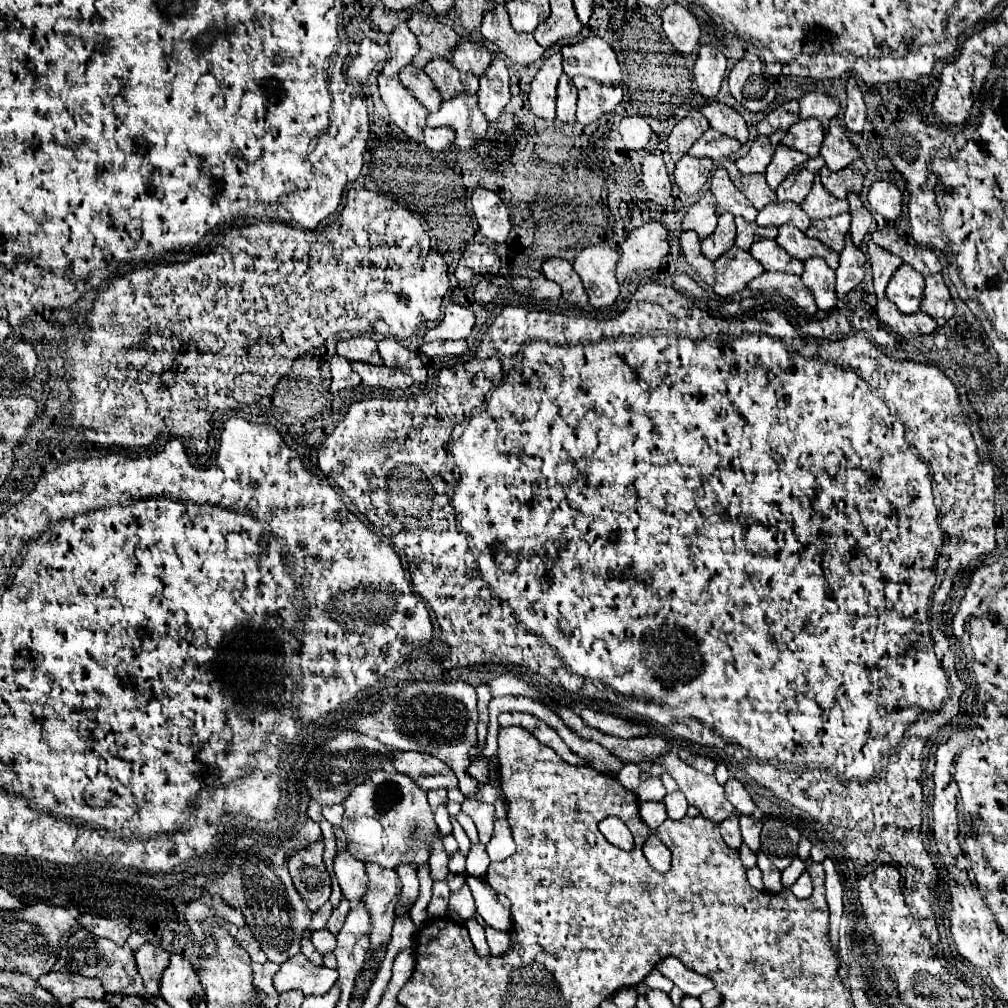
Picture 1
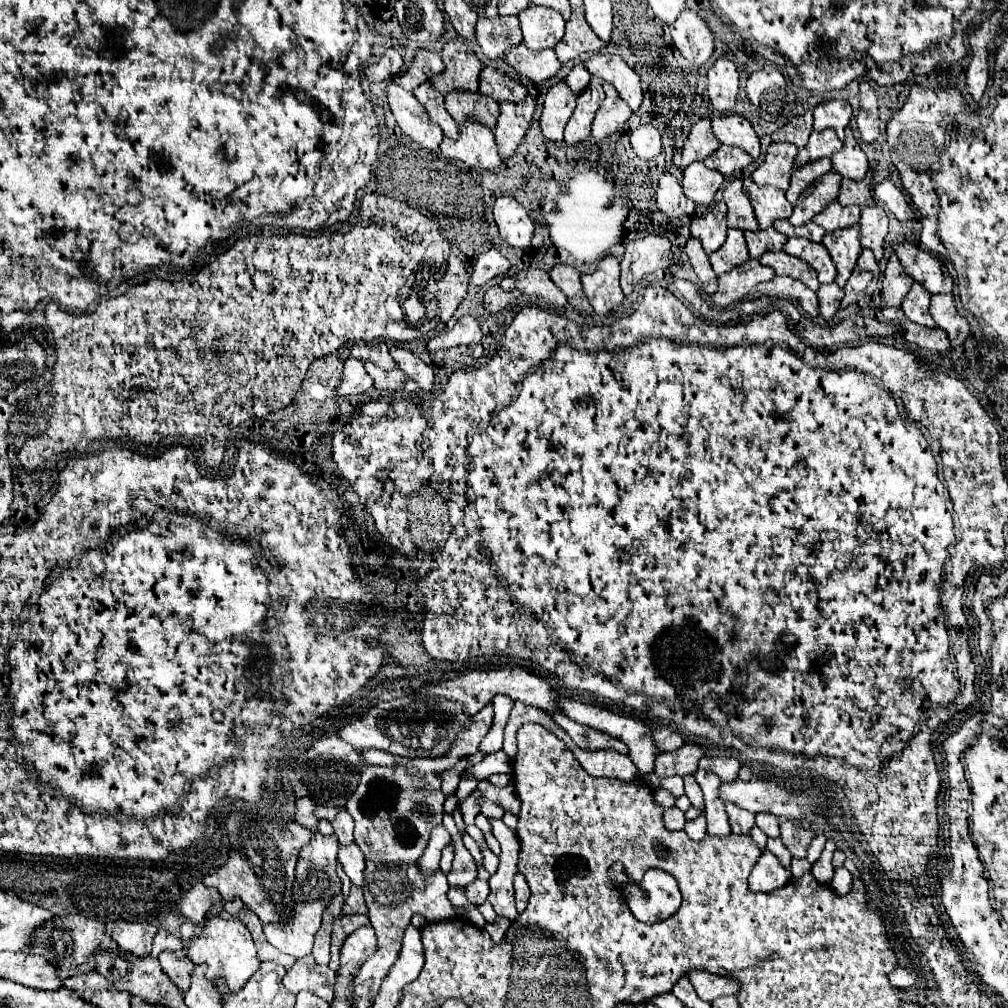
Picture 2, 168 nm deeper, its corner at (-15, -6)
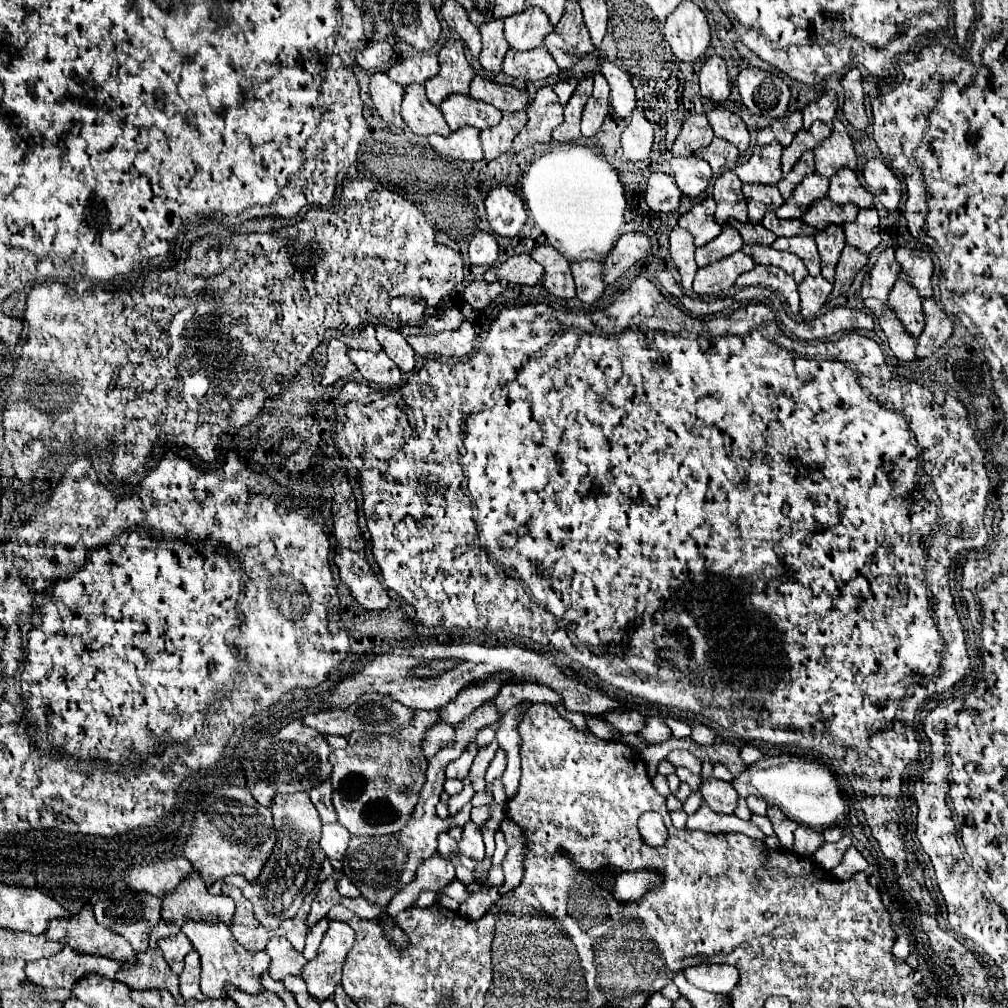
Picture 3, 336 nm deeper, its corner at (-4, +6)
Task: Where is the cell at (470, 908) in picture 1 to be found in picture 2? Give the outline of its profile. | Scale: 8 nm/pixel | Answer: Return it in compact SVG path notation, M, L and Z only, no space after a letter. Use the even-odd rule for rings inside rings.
M476 879L465 887L465 895L473 905L486 901L489 892L489 883L480 879Z

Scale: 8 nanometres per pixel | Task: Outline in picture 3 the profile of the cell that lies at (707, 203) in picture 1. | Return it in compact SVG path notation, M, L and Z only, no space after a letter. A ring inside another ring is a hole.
M706 197L696 203L690 211L682 213L678 217L678 225L692 233L696 247L710 243L720 233L720 225L714 219L714 199Z

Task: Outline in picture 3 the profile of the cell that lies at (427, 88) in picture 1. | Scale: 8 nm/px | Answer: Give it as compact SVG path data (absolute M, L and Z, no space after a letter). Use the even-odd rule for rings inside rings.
M412 83L406 87L404 101L402 101L402 119L416 135L438 133L446 137L450 133L450 127L442 111L428 101L426 89L420 83Z

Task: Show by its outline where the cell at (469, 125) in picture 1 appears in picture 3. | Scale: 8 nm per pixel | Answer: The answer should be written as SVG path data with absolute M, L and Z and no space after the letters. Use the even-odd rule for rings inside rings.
M460 127L452 131L448 137L432 137L432 147L446 157L462 159L462 161L480 161L482 147L480 147L480 131L476 127Z

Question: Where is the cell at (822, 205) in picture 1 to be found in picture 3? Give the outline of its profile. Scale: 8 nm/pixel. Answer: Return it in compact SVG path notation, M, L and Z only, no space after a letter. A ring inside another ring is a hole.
M828 197L824 199L818 199L816 203L812 203L808 207L808 211L804 213L802 221L820 229L820 227L826 227L828 223L836 223L836 225L844 225L852 219L856 219L858 215L858 207L852 205L852 203L846 203L846 205L836 205L832 203Z

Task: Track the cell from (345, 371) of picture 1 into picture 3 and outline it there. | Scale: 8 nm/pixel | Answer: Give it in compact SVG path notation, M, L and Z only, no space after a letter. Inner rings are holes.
M330 339L328 343L328 363L324 369L322 385L324 387L342 387L356 373L356 365L348 357L348 347L340 339Z

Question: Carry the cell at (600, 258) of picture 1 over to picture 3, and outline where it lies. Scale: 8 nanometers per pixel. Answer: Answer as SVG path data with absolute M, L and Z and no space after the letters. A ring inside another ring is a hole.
M582 261L570 265L576 281L576 297L584 303L594 303L602 293L606 283L602 281L604 263L600 261Z

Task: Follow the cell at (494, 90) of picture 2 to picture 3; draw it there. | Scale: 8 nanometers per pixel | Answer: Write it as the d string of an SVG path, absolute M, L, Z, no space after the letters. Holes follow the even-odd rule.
M476 75L472 79L470 95L498 107L500 111L518 111L518 109L524 109L528 105L528 95L526 93L518 91L512 85L500 85L500 83L488 81L480 75Z

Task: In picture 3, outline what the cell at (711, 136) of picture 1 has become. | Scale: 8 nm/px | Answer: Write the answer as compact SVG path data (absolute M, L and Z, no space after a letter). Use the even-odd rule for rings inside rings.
M714 137L712 143L708 147L704 147L704 149L698 149L696 155L710 163L714 175L720 175L724 171L724 167L734 165L738 161L740 151L736 151L736 147L732 147L732 143Z

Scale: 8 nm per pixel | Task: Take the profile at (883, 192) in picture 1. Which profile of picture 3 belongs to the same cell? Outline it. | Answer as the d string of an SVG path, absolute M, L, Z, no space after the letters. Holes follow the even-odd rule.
M870 159L864 165L864 185L880 199L886 209L898 209L902 199L902 183L884 161Z

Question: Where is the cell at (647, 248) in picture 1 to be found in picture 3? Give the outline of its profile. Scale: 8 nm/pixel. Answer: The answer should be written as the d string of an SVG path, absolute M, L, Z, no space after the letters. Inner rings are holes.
M634 231L634 233L626 233L622 235L612 251L608 253L606 261L604 261L604 283L612 285L618 281L618 277L630 269L636 261L640 261L642 257L646 257L650 253L650 239L644 231Z

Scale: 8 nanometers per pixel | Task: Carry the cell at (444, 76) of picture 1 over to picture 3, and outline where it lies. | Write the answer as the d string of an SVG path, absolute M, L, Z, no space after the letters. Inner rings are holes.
M460 93L448 95L442 101L440 111L444 113L446 123L450 125L452 131L456 131L458 127L464 127L464 125L472 125L482 131L486 127L496 125L502 119L500 109L496 109L484 101L478 101L470 95L460 95Z

